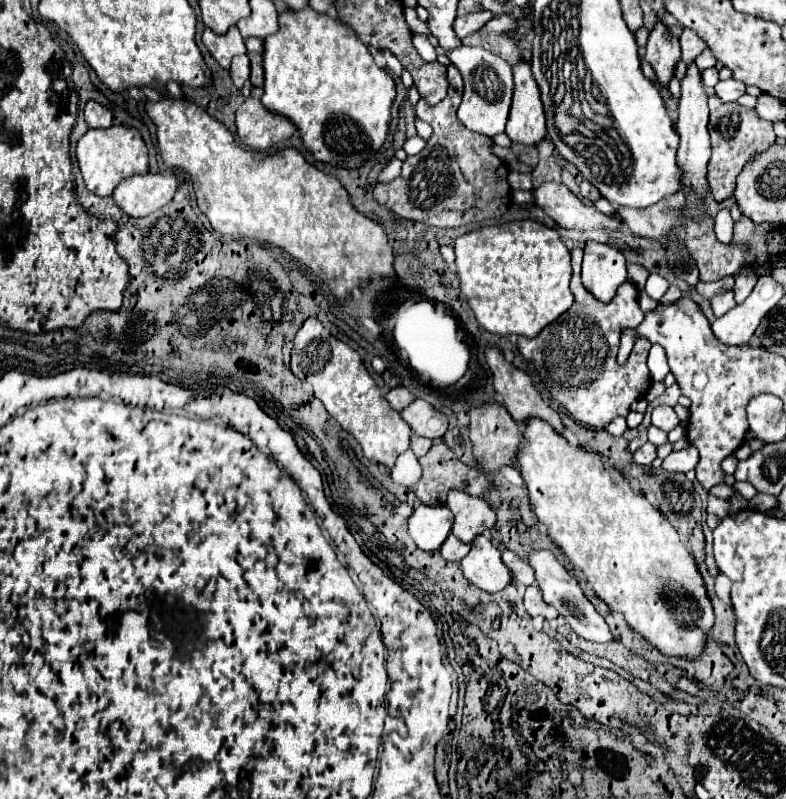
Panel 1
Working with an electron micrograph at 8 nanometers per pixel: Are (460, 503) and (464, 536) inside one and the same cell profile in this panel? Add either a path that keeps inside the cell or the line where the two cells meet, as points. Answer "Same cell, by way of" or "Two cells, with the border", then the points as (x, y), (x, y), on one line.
Same cell, by way of (463, 520)

